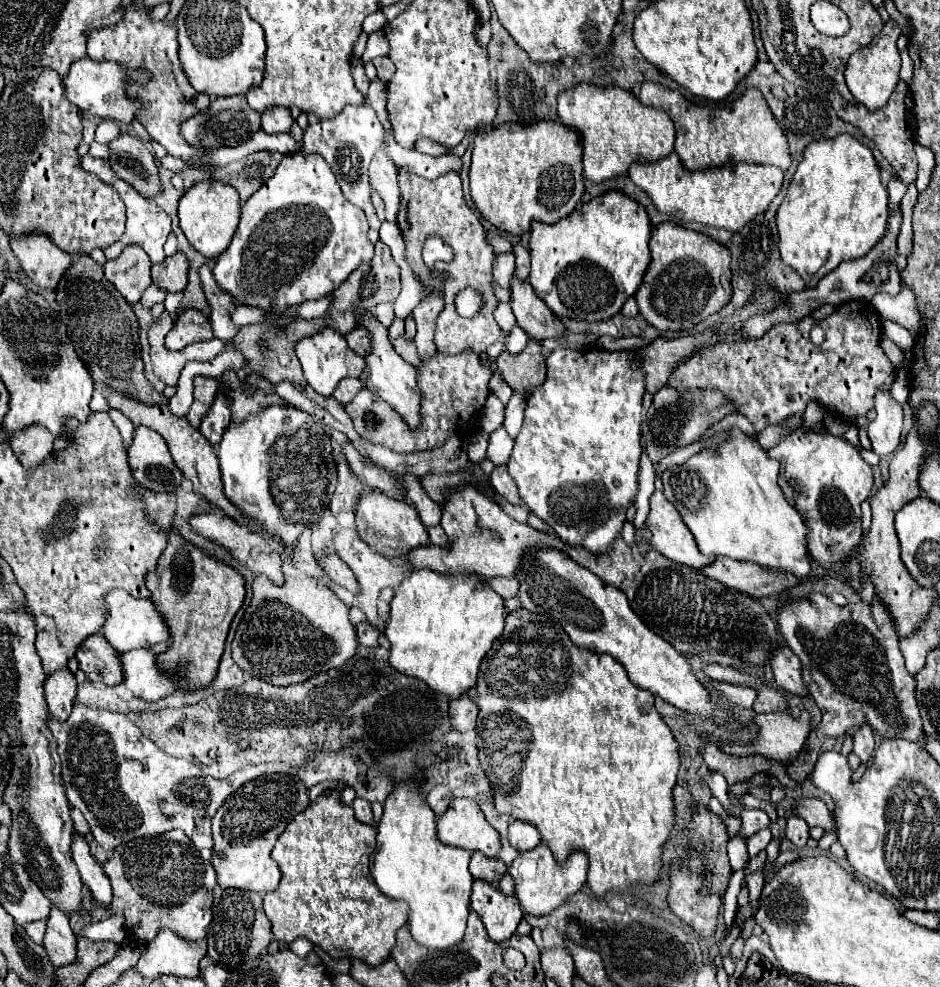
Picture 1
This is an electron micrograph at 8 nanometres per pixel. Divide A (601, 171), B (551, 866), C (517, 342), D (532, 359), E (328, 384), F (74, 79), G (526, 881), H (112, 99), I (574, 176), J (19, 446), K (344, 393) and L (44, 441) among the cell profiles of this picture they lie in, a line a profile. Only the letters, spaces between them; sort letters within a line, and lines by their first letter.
A
B G
C
D
E
F H
I
J L
K

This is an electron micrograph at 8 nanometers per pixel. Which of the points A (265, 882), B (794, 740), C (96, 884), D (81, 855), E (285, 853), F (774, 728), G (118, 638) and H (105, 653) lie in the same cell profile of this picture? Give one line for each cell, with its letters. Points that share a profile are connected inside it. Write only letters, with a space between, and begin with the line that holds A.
A
B F
C D
E
G
H

